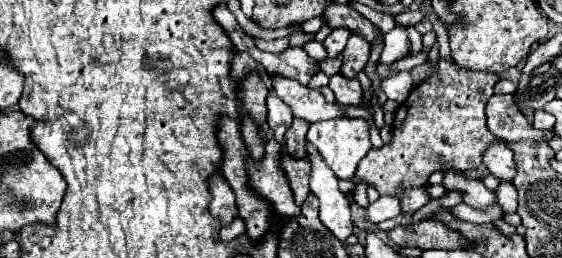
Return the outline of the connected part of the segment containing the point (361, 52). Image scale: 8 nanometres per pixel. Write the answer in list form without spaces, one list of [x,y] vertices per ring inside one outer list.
[[[349,36],[349,42],[343,50],[343,66],[341,74],[347,78],[355,78],[357,72],[361,72],[369,60],[371,48],[367,48],[367,40],[363,36]]]

